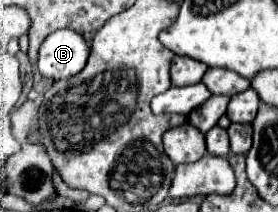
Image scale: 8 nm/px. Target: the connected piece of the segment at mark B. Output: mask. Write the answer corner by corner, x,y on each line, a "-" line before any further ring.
55,31
39,49
37,69
45,79
67,79
77,75
89,59
89,45
83,35
71,31

